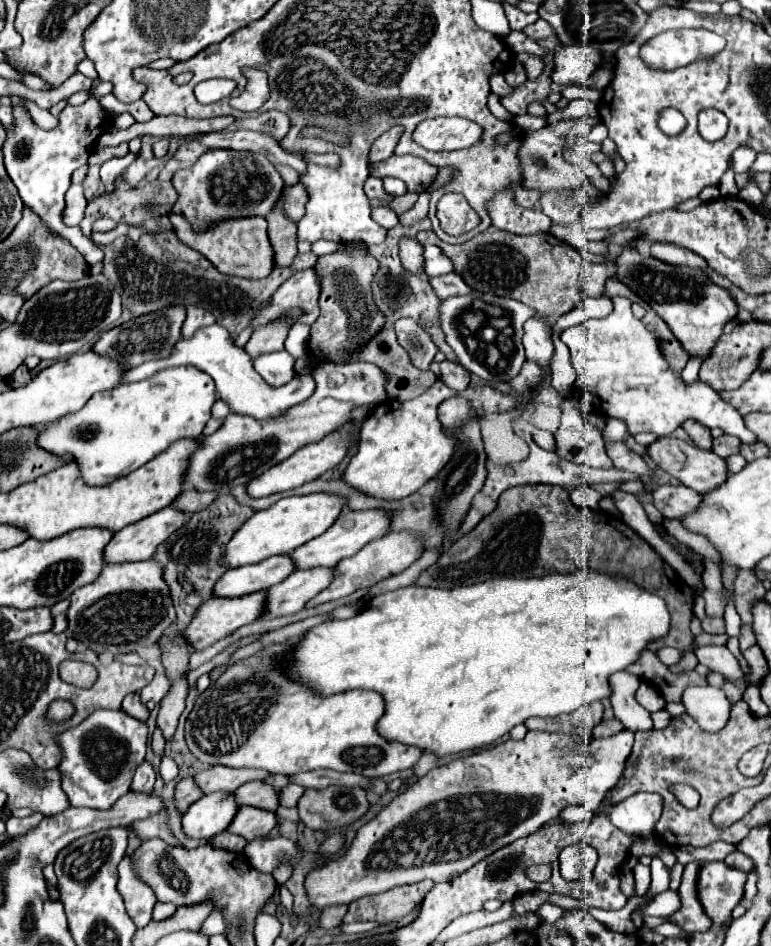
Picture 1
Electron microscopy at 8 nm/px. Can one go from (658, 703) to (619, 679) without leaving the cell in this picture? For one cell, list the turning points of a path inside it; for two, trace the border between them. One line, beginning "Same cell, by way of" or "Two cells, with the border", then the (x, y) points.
Two cells, with the border (642, 680), (640, 687), (635, 691), (634, 697), (641, 707), (644, 707), (646, 710), (648, 710), (648, 712), (651, 713)

